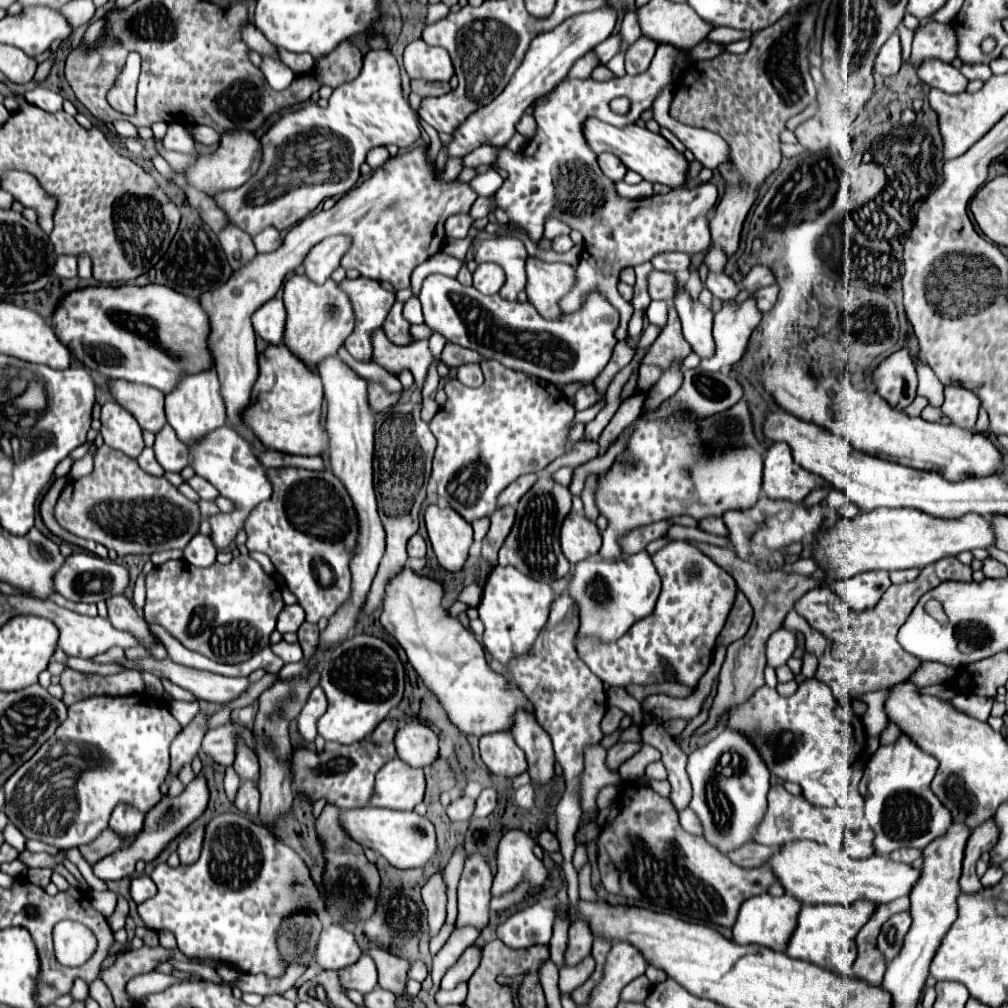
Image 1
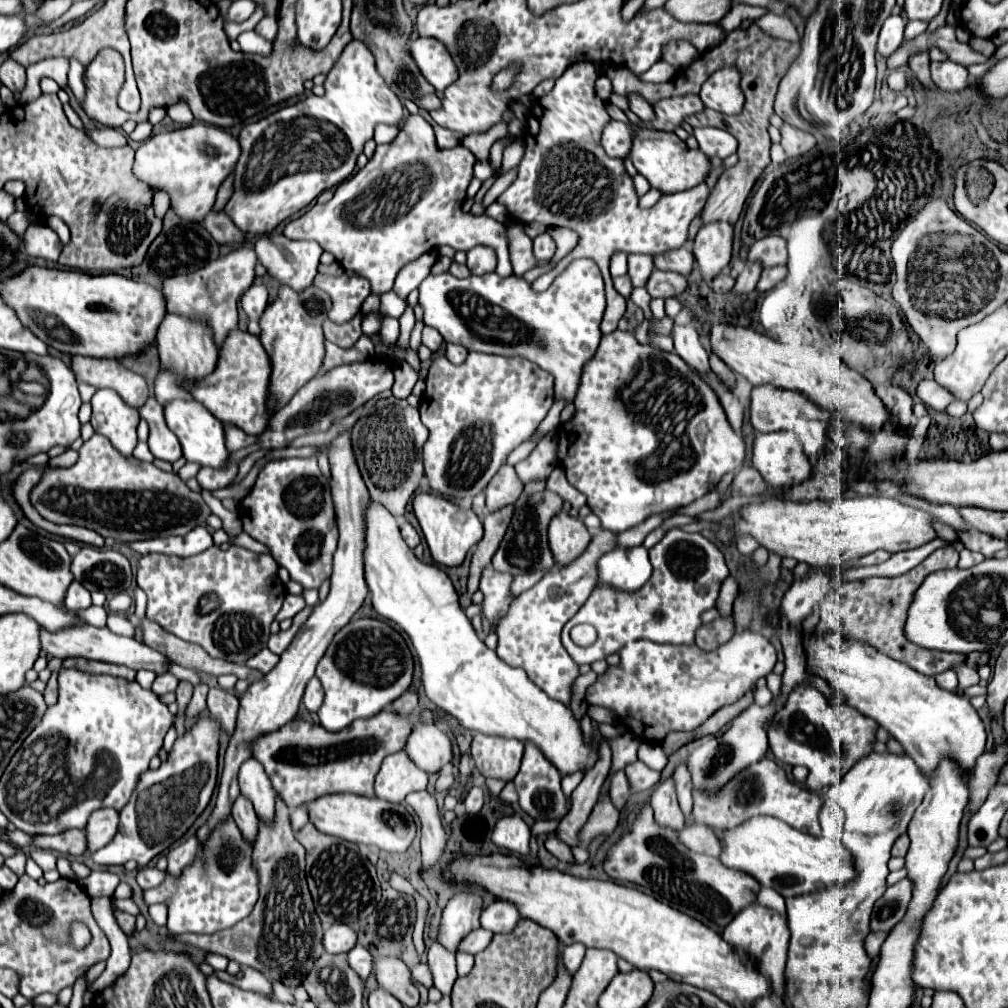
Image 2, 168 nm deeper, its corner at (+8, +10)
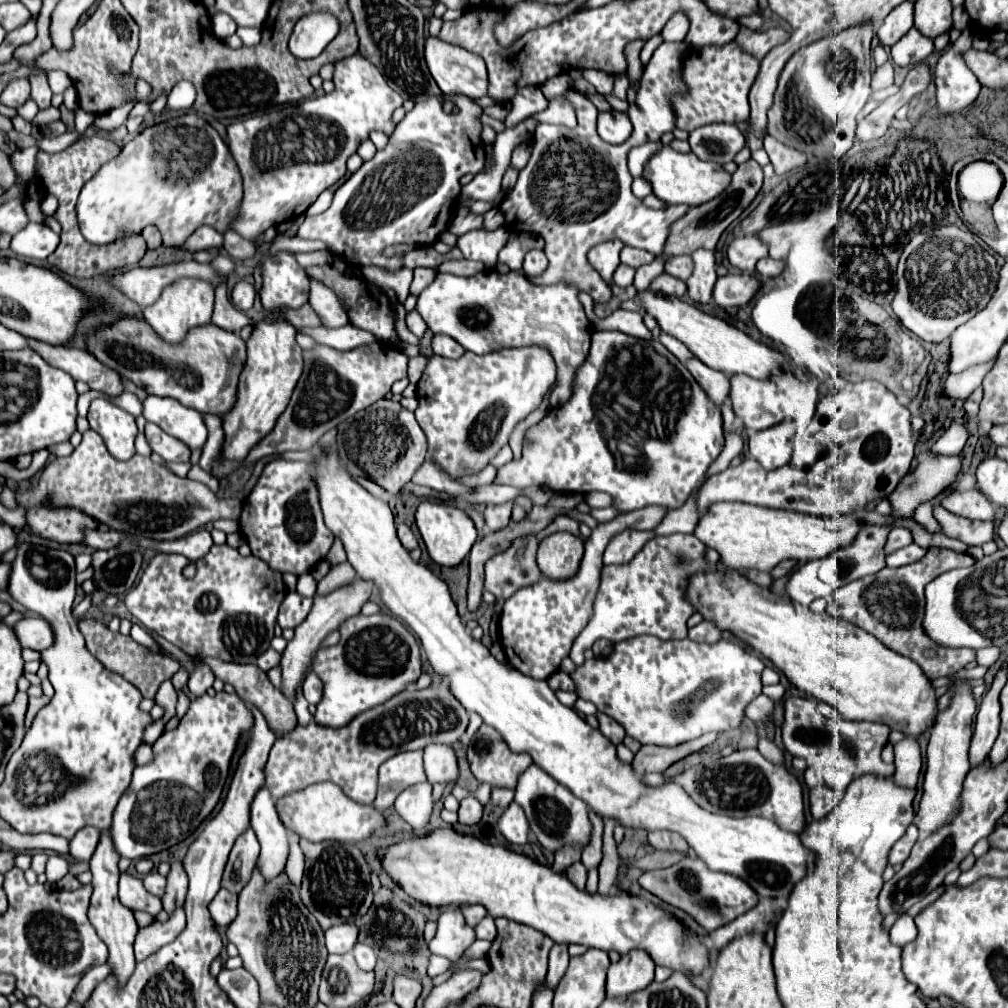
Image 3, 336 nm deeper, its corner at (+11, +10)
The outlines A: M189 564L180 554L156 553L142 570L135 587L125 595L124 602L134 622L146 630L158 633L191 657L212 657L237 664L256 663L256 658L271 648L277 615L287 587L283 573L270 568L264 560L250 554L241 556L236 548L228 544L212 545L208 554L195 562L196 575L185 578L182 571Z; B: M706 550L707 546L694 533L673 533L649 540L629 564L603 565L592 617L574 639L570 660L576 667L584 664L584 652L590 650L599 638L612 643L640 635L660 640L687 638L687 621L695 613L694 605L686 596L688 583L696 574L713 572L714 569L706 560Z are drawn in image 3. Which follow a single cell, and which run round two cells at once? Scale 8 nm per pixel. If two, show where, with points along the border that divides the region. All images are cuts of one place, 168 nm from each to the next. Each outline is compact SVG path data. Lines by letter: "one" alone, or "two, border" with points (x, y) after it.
A: one
B: one

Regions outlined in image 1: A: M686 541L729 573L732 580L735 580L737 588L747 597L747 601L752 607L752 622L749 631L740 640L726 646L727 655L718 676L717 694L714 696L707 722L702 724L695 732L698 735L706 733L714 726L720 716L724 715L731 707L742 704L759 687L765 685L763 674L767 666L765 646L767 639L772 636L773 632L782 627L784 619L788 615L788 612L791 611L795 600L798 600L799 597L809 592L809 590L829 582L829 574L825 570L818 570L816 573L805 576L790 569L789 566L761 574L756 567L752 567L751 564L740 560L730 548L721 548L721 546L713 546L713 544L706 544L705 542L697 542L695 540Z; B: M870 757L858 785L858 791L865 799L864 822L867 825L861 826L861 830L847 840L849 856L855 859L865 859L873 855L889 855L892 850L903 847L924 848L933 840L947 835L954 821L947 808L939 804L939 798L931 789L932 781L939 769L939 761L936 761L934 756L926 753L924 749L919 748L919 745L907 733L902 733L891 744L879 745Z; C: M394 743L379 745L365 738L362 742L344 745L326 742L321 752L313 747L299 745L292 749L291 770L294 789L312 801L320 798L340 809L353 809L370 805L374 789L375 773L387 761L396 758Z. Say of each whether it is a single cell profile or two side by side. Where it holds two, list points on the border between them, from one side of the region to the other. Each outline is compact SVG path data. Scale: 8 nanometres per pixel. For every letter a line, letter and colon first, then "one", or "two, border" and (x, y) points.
A: one
B: two, border (866, 825), (873, 832), (872, 844), (876, 854)
C: one

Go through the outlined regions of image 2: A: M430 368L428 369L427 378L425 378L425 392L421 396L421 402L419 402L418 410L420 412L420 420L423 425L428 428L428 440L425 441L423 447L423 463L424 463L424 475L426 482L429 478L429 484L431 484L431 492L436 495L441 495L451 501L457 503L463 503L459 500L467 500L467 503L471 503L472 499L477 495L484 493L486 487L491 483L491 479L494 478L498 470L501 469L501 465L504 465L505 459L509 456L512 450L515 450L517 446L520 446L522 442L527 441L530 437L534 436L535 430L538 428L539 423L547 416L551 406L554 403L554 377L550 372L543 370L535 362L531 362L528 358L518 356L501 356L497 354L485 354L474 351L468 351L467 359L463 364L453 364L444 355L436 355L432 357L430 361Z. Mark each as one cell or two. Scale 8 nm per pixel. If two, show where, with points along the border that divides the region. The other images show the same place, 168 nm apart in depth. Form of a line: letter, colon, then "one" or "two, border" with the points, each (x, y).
A: one

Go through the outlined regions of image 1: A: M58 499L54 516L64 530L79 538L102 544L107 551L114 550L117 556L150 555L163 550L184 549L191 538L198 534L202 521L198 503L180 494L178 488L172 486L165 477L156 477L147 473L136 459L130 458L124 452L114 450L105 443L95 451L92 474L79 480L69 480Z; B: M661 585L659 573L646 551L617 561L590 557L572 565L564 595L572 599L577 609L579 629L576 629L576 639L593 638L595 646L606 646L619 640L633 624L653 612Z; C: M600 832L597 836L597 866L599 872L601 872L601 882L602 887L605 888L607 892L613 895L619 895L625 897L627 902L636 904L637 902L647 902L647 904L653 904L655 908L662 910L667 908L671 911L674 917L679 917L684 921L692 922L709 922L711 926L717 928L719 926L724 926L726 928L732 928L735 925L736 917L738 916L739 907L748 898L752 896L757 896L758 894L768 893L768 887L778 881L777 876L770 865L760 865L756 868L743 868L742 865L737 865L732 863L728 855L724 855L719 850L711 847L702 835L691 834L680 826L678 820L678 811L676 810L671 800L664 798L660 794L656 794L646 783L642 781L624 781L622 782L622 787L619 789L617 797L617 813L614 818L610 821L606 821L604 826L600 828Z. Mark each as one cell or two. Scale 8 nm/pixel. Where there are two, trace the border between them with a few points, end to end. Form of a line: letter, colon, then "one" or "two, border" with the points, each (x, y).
A: one
B: one
C: one

